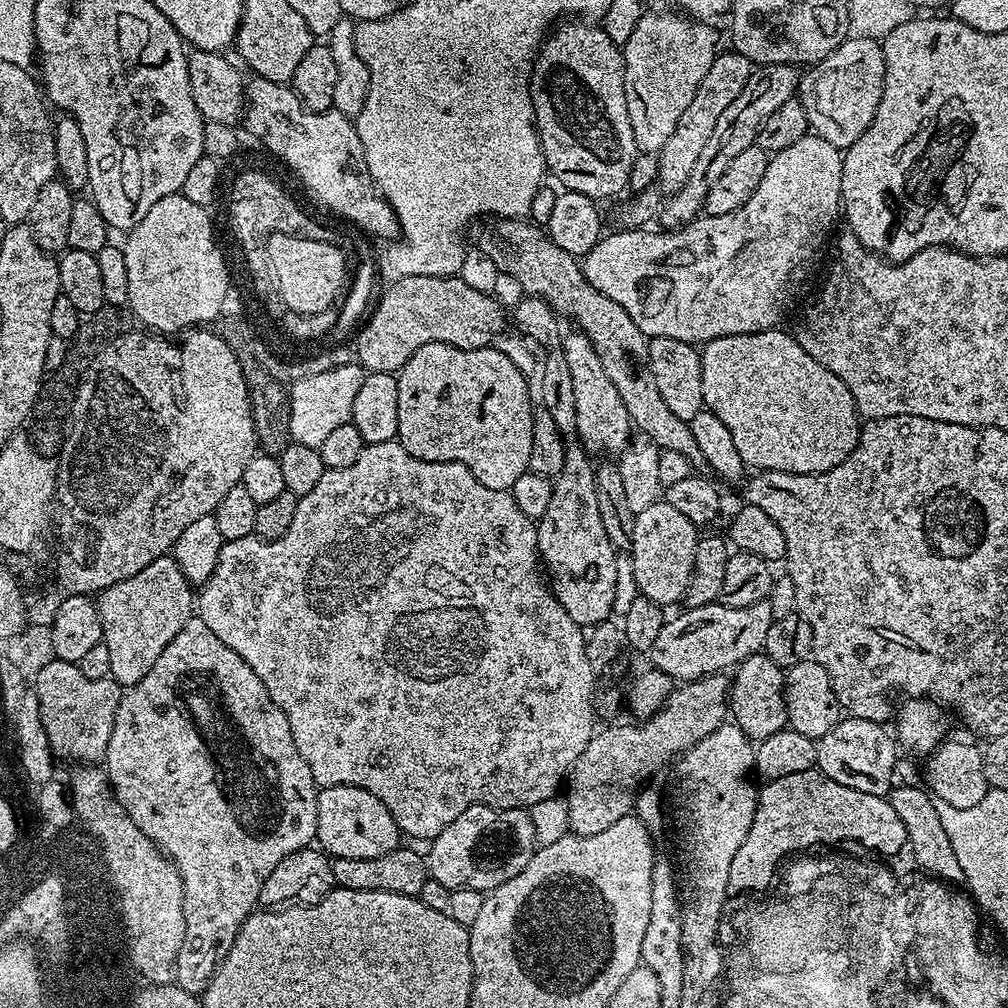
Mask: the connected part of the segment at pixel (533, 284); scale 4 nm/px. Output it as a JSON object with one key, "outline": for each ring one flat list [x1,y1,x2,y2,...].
{"outline":[[524,218,497,219,496,228,484,228,477,234,476,244,492,259,498,271,505,272,521,288,521,293,544,299,558,317,573,320,576,323,573,325,590,338,594,350,598,350,606,378,614,382,633,425,639,431,641,428,647,439,661,450,675,450,682,454,682,458,692,463,693,469,703,469,702,450,698,450,698,442,694,442,691,423,673,414,658,391,654,370,648,365,649,337,634,326,634,318,630,318,614,298,606,298,606,294,590,286,577,257,566,254,562,246,554,246,543,227,535,228,528,222]]}

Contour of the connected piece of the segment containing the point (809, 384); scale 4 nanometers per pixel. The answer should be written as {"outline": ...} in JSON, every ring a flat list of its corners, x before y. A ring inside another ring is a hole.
{"outline":[[771,328,765,332,755,332,754,334,723,336,722,338,714,338,703,345,700,361,702,362,704,408,709,412,718,414,718,418,722,418,726,430,730,430,730,435,734,437,734,446,738,450,738,454,742,454,742,462,749,469,766,472,793,472,794,474,825,472,841,464,854,450,854,446,860,437,862,417,856,411,856,403,850,394,850,390,846,390,846,382,842,382,842,378,838,378,838,374,830,374,830,370,826,370,826,366,822,366,822,362,814,362,814,358,810,358,810,354,806,354,806,350,802,350,802,346,791,331,780,331]]}

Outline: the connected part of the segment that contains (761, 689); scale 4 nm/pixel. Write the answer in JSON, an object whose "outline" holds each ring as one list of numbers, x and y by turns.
{"outline":[[757,654,737,664,730,676,730,716,731,719,748,736,750,741,759,742,778,734,788,723,786,702,784,701,785,669,778,667,765,654]]}

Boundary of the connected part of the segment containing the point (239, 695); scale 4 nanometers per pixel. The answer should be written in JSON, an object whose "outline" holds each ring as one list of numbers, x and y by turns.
{"outline":[[196,614,188,619,182,630,178,630,174,642,170,642,170,646,166,646,162,654,158,654,158,662,154,662,154,666,146,670,146,678,142,678,125,691,118,706,118,714,114,718,114,730,110,734,110,746,106,750,103,763,118,802,126,810,126,814,134,818,139,828,172,828,172,848,179,852,176,860,182,865,181,875,186,888,187,905,193,907,182,950,178,950,174,980,181,988,203,994,217,968,228,957,230,946,234,946,242,922,260,904,262,885,265,884,266,877,274,871,274,866,278,866,278,862,282,862,286,854,294,854,294,850,307,848,316,840,317,782,312,776,310,766,306,766,306,758,302,758,302,754,298,754,298,746,294,746,294,734,290,734,290,722,286,722,286,714,282,714,274,698,270,698,270,690,262,686,262,678,258,678,258,674,254,674,254,670,250,670,250,666,246,666,246,662,242,662,242,658,238,658,238,654,234,654,234,650,230,650,230,646,222,642,222,638,216,637,210,631,210,626,206,626,206,622,202,622]]}

